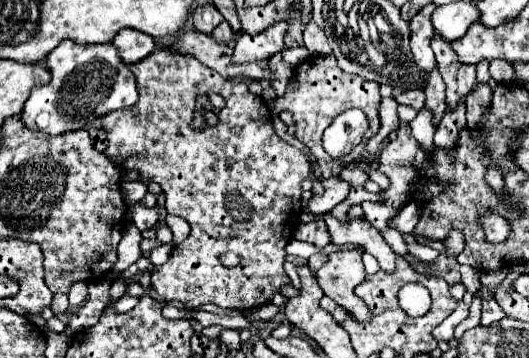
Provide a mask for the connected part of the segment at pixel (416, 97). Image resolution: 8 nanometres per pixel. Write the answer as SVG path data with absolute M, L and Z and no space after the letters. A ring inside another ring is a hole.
M410 90L410 92L404 92L396 98L398 104L406 104L406 106L412 106L414 110L420 110L424 106L424 92L422 90Z

